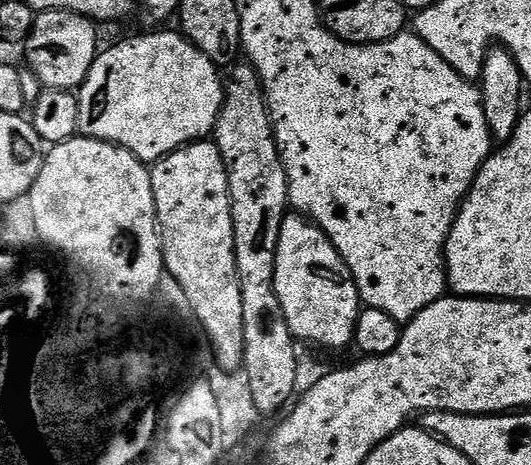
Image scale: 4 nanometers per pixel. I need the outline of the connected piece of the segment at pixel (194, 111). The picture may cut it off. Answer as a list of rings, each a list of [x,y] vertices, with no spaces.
[[[148,30],[145,36],[132,36],[129,40],[124,40],[121,44],[116,44],[113,48],[108,48],[97,55],[96,60],[90,66],[88,77],[78,89],[80,97],[80,105],[78,106],[78,126],[80,127],[79,135],[89,136],[92,140],[105,140],[111,144],[117,144],[120,148],[130,150],[130,154],[134,154],[145,162],[155,162],[161,160],[163,156],[168,156],[174,150],[184,147],[186,144],[195,144],[197,140],[203,140],[211,137],[216,130],[216,120],[220,116],[222,110],[222,102],[224,101],[224,85],[221,69],[210,58],[206,58],[206,54],[202,54],[202,50],[194,47],[179,31],[164,32],[168,30]]]

